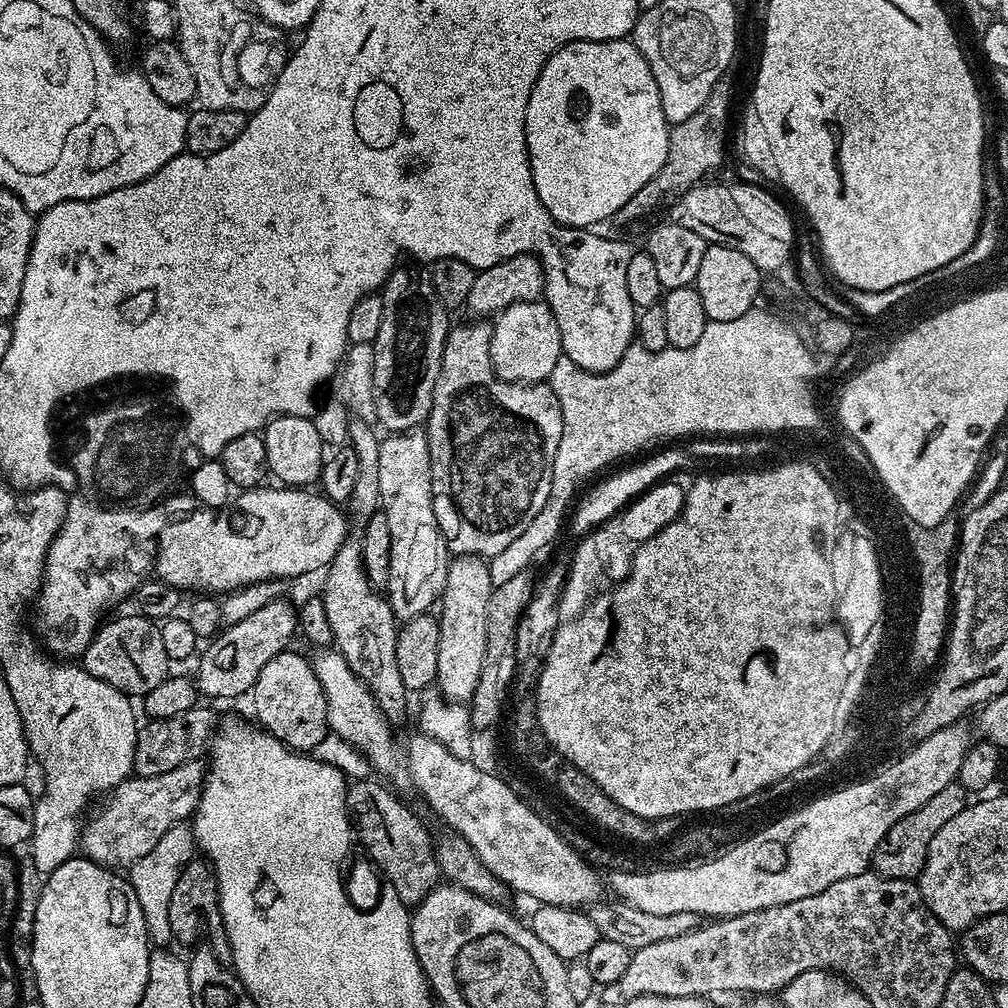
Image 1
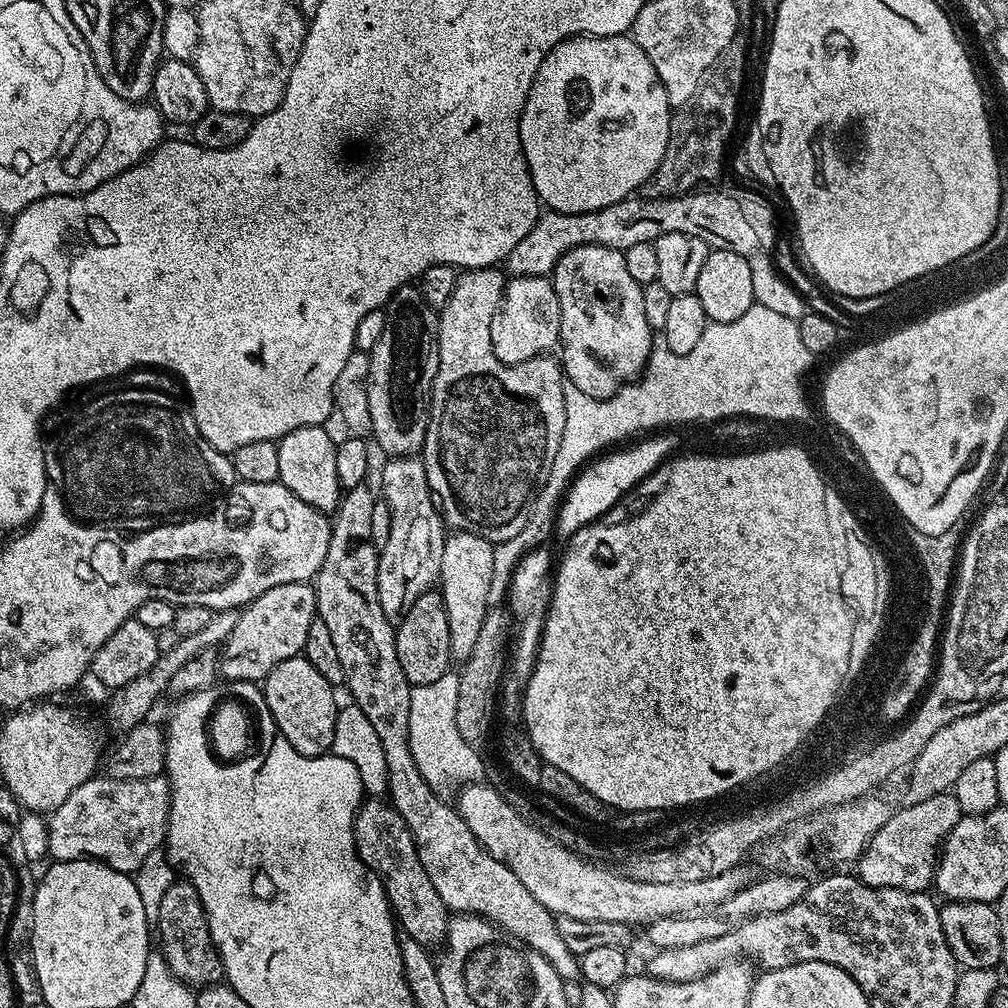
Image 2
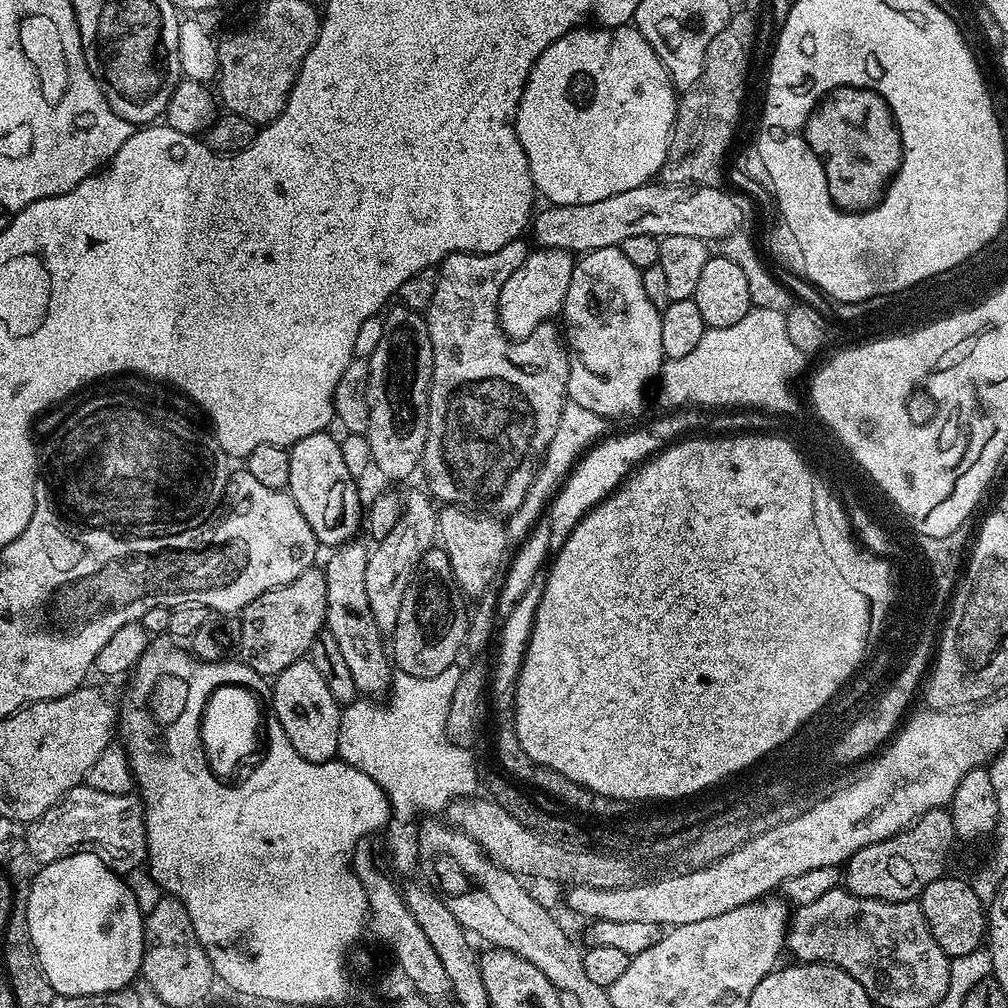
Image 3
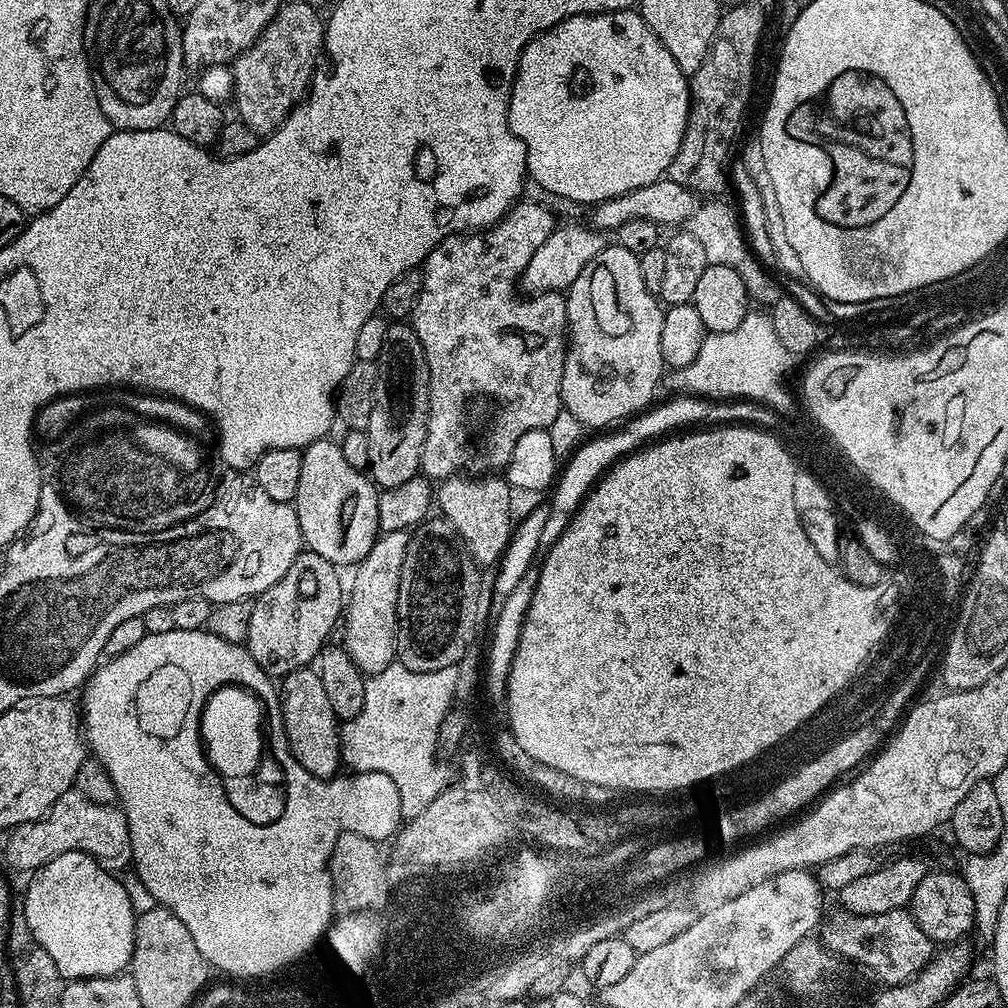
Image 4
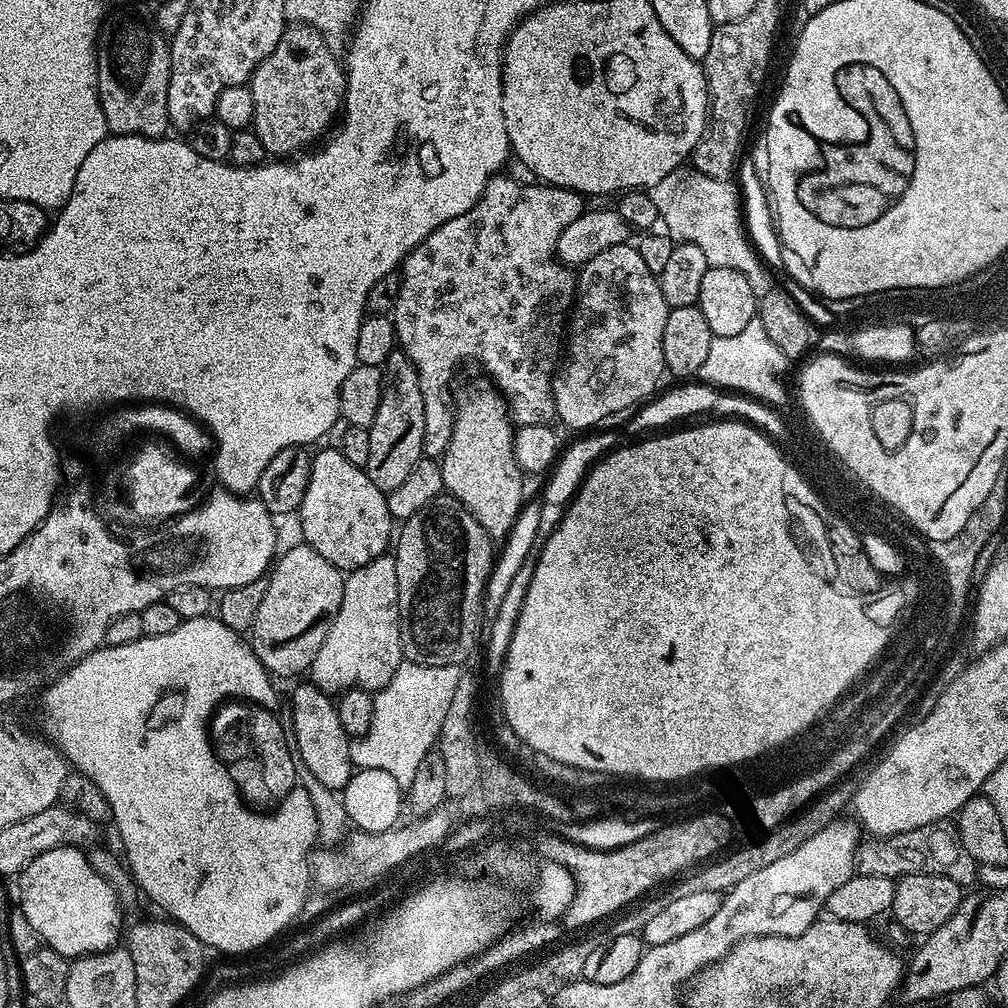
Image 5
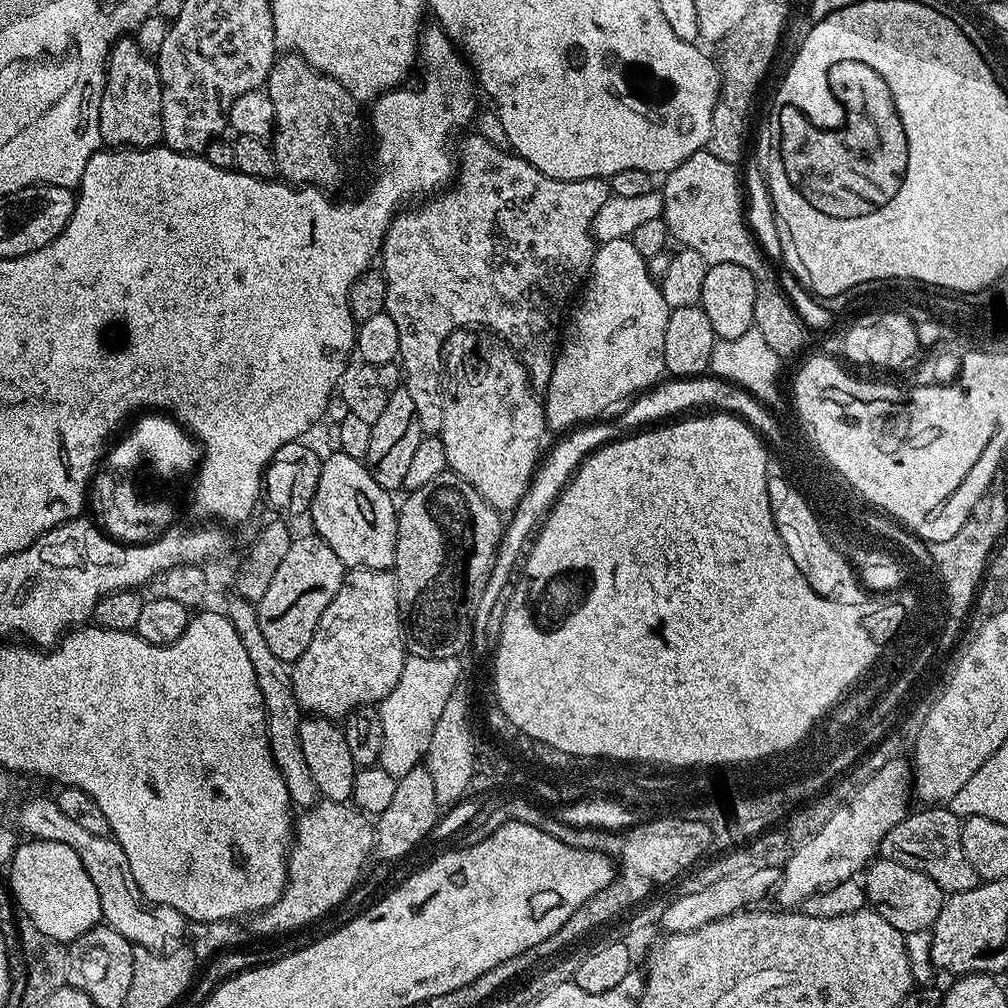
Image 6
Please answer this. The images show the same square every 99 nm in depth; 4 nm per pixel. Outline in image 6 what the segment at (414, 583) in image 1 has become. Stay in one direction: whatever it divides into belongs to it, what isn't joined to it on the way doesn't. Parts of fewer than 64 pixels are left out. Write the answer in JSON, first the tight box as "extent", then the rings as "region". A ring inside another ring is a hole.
{"extent":[291,569,406,721],"region":[[[351,569],[345,575],[338,594],[334,594],[334,602],[326,606],[310,646],[306,646],[304,653],[291,665],[294,698],[298,698],[305,713],[339,721],[358,707],[372,706],[385,700],[390,690],[398,686],[398,678],[402,678],[405,659],[406,633],[400,619],[395,571]]]}

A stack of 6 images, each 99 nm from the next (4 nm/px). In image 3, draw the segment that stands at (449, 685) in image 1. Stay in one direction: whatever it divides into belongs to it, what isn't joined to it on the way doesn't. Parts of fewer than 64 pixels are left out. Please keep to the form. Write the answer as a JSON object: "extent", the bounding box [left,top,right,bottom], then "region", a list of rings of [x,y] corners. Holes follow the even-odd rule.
{"extent":[436,506,510,598],"region":[[[444,506],[436,517],[436,530],[444,553],[450,558],[454,578],[461,592],[468,598],[479,598],[493,587],[492,579],[499,577],[505,563],[504,551],[510,548],[504,524],[491,514],[477,514],[472,510],[461,510],[456,506]]]}

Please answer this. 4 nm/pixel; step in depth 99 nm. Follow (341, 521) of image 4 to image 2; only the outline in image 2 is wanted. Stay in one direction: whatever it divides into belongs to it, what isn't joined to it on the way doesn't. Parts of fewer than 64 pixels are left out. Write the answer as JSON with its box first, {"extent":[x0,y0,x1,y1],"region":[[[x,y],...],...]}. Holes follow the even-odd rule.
{"extent":[278,424,342,514],"region":[[[319,424],[295,428],[281,436],[278,450],[279,483],[286,485],[302,502],[314,506],[325,514],[335,513],[342,499],[342,489],[338,482],[338,466],[334,463],[336,444],[330,442],[326,430]]]}

